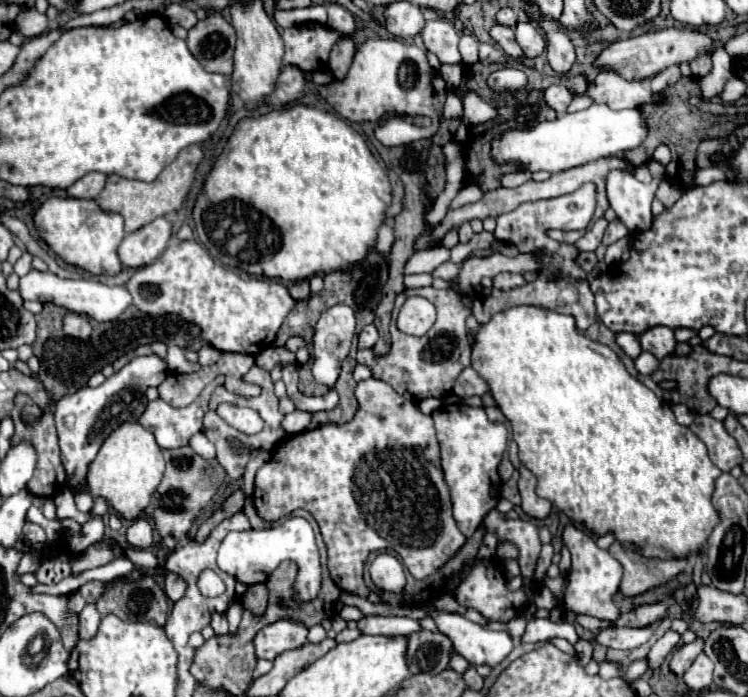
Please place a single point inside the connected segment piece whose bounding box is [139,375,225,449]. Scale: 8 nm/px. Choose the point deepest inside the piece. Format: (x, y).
(173, 426)

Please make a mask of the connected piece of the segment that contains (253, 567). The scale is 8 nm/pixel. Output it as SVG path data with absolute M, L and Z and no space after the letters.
M287 517L281 523L271 525L269 529L249 529L241 533L229 533L217 555L217 565L233 575L237 581L245 585L265 583L269 571L277 567L281 561L293 559L299 565L299 587L303 587L303 601L311 601L317 597L319 583L321 583L321 569L319 569L319 553L315 547L315 537L311 525L303 517Z

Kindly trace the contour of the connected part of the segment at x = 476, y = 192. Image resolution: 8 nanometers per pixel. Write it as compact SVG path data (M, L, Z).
M477 185L463 187L463 189L457 193L457 197L451 201L451 205L449 205L449 211L451 211L451 209L459 209L459 207L463 207L463 205L467 205L467 203L479 201L481 197L483 197L483 191L481 191Z

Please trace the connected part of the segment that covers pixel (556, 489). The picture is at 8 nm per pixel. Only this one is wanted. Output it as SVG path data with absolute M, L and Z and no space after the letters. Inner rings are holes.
M519 305L515 309L495 313L491 317L491 321L479 325L479 329L473 333L471 363L473 363L473 369L487 383L489 393L495 399L501 413L511 423L513 441L519 445L519 459L537 477L539 497L549 499L571 521L583 523L597 537L605 535L605 533L615 533L617 541L637 545L635 549L639 549L645 557L675 559L675 557L689 557L689 555L699 553L701 545L707 541L713 527L719 523L719 515L715 513L715 509L711 505L711 493L713 493L715 479L721 475L721 469L717 469L711 463L703 441L699 441L699 437L689 427L679 425L675 421L675 415L671 413L669 405L663 403L651 389L647 389L643 383L639 383L635 377L631 377L627 373L623 361L617 357L617 353L613 349L609 349L603 343L595 343L595 341L587 339L585 333L579 333L575 327L575 319L571 315L561 315L551 309L539 309L537 305Z

